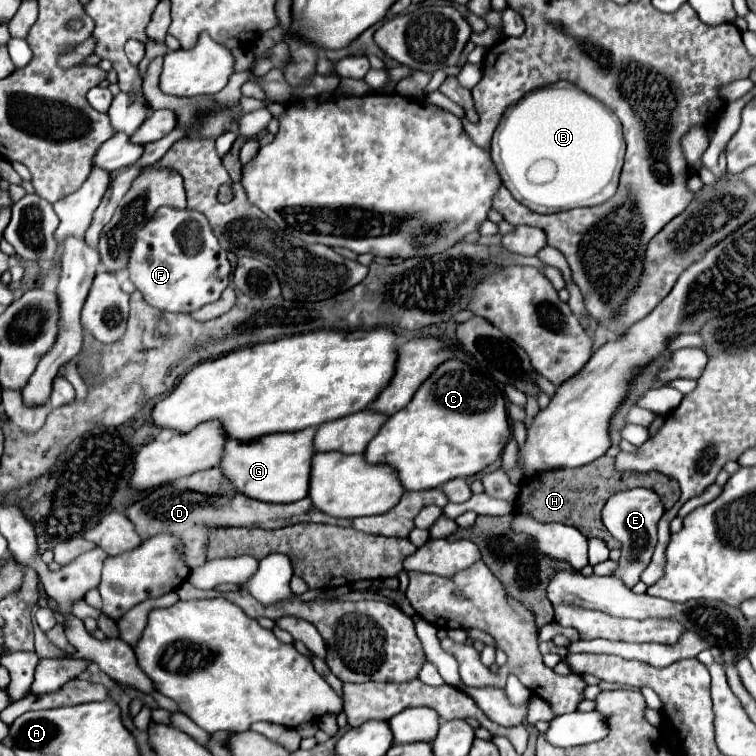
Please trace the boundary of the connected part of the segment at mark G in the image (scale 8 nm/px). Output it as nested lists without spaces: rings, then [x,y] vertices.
[[[306,428],[288,434],[270,434],[268,438],[260,438],[260,442],[252,442],[252,446],[244,446],[244,442],[226,442],[218,468],[222,470],[222,476],[236,488],[238,494],[272,504],[296,502],[308,496],[306,492],[310,458],[314,456],[312,454],[314,432],[316,428]]]

